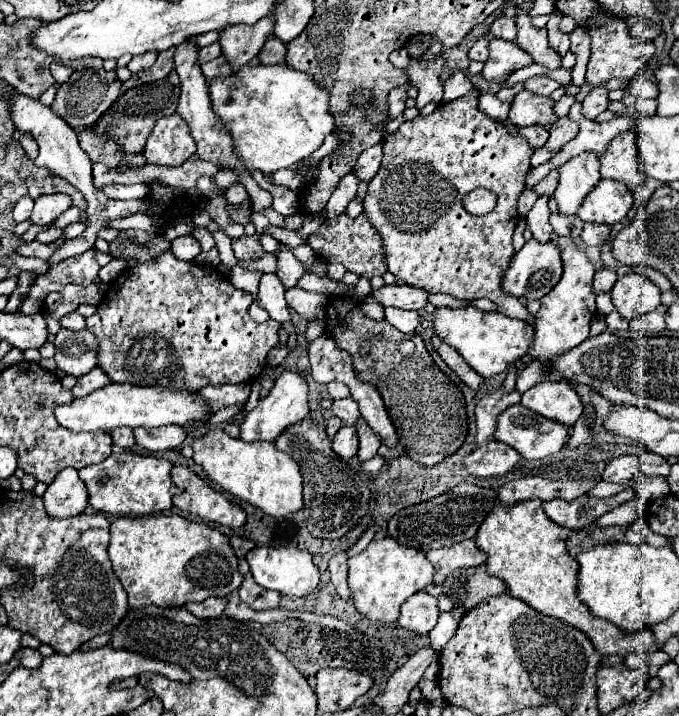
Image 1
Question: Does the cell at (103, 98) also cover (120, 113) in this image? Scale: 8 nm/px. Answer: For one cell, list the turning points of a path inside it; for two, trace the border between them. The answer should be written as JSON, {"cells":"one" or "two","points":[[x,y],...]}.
{"cells":"two","points":[[92,127],[93,124],[97,123],[97,120],[104,116],[104,113],[107,113],[112,108],[115,100],[122,94]]}

